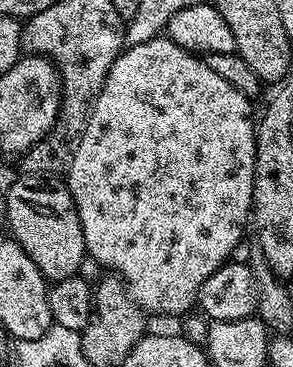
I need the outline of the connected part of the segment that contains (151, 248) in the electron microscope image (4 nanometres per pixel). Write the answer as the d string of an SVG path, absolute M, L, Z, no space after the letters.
M156 38L149 42L141 42L140 44L133 44L124 47L123 51L119 53L119 57L113 62L113 66L109 70L109 74L105 78L103 88L99 92L99 97L95 99L94 104L91 105L91 113L87 119L85 130L79 136L79 142L75 146L75 153L73 154L73 162L69 165L65 173L65 183L69 194L73 198L73 202L77 206L77 214L81 218L81 230L85 234L85 246L87 247L87 255L92 256L96 262L103 265L108 273L120 276L123 280L124 286L127 287L127 292L133 298L133 302L145 314L151 312L155 316L179 316L190 313L196 307L199 291L201 286L205 286L205 278L209 278L209 274L217 271L222 264L228 263L232 259L231 256L235 252L235 247L239 244L239 239L243 236L243 227L248 227L249 221L252 219L251 203L253 202L253 186L255 185L255 130L257 127L256 121L251 120L251 106L252 101L247 98L245 93L235 89L229 81L221 78L220 75L215 74L213 70L209 70L206 59L200 58L198 55L186 52L181 46L177 46L172 40L166 38Z

